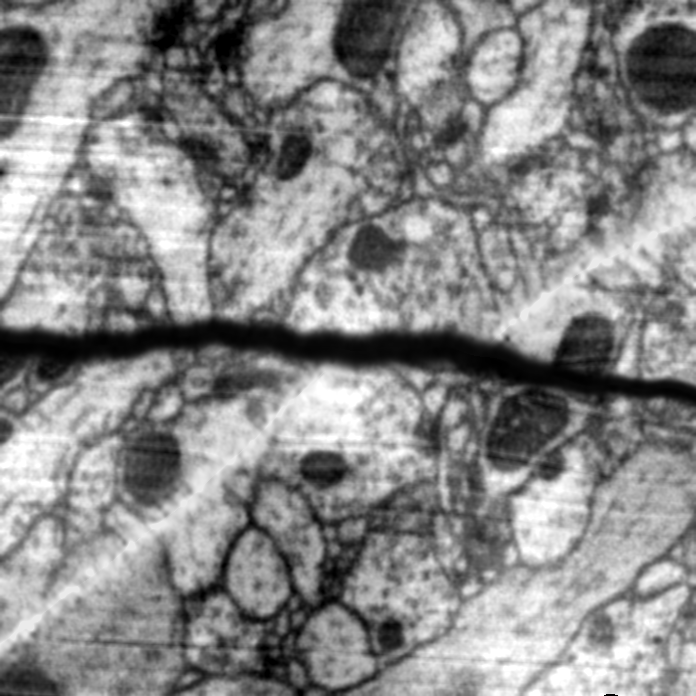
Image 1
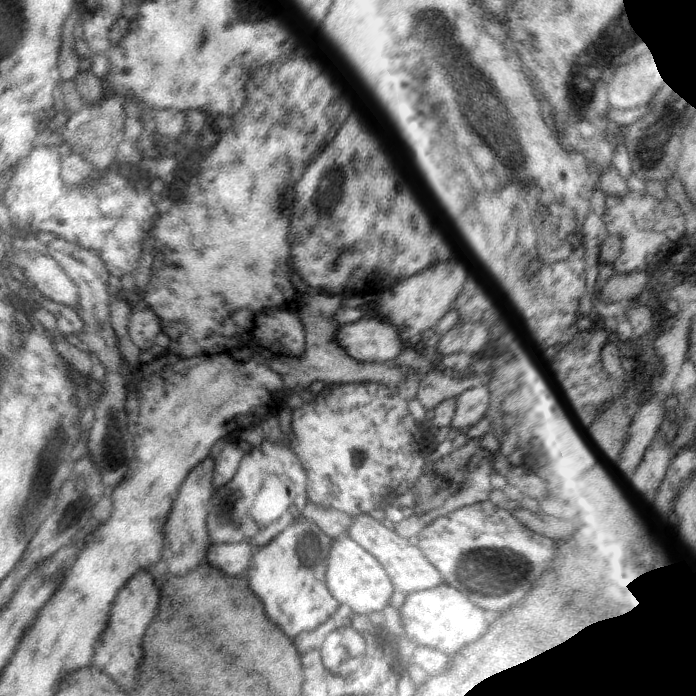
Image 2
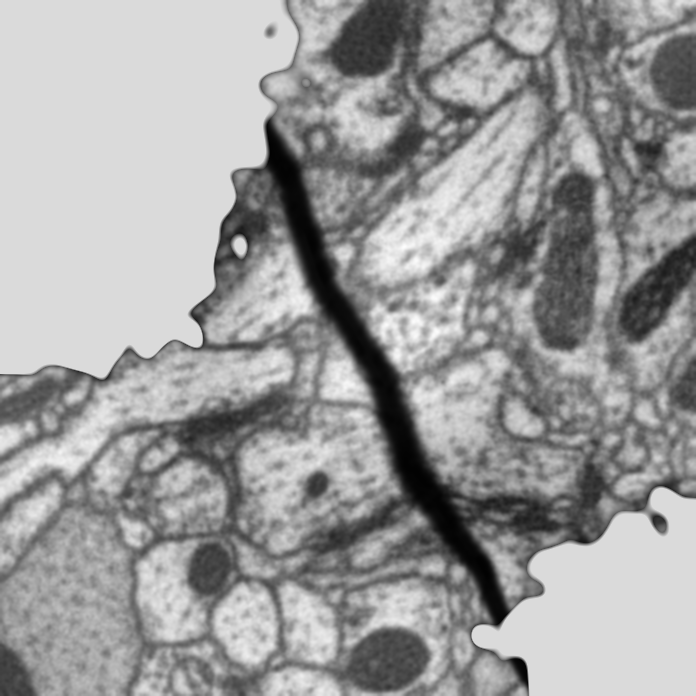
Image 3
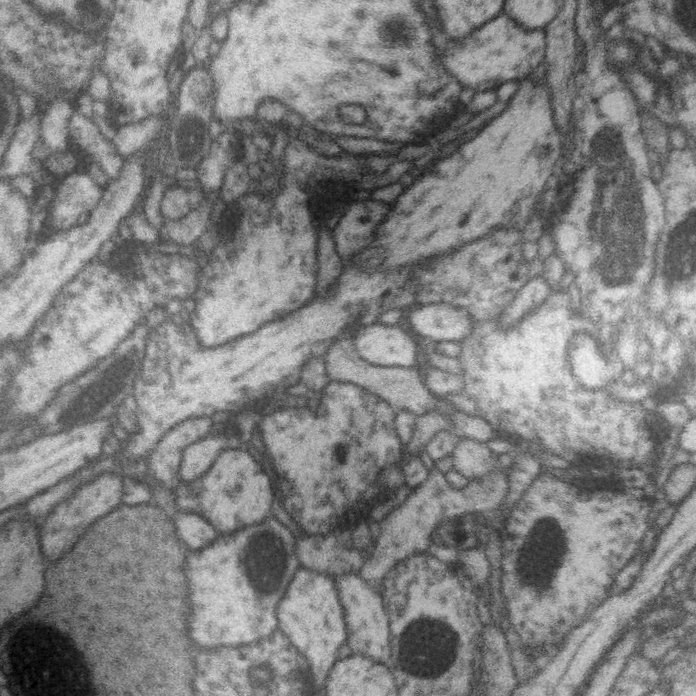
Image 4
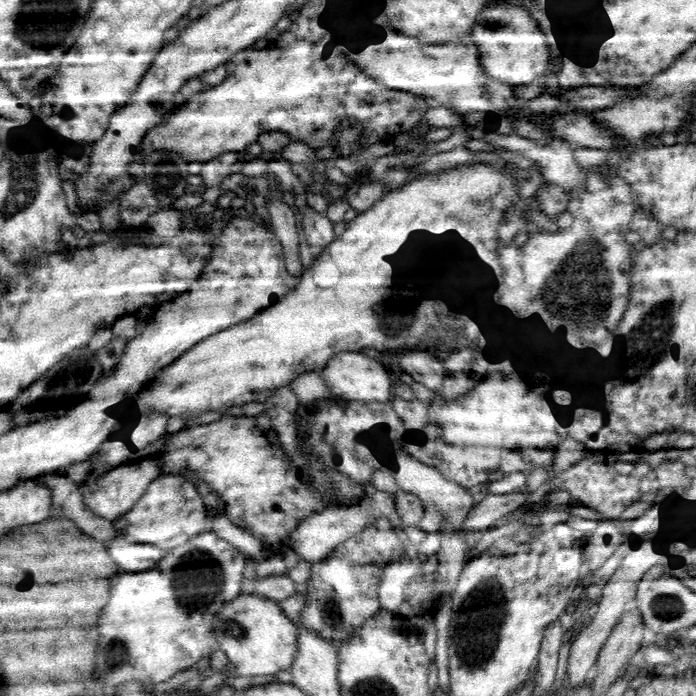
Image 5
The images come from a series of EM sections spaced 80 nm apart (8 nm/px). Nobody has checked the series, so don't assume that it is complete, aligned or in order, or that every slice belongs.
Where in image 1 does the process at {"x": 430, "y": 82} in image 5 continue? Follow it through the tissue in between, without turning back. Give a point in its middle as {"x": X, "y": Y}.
{"x": 494, "y": 72}

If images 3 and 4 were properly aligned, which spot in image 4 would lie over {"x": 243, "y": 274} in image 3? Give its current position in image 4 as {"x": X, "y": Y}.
{"x": 221, "y": 270}

